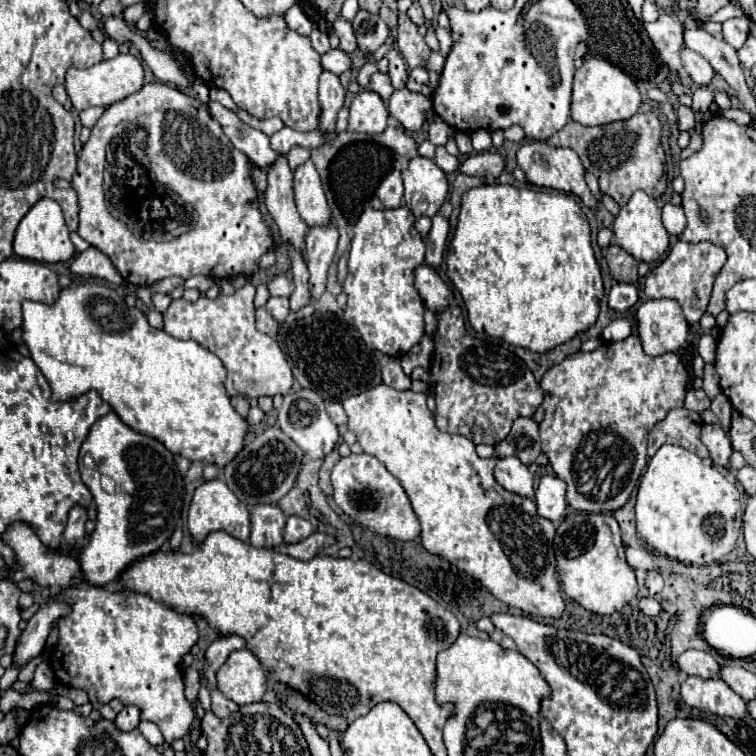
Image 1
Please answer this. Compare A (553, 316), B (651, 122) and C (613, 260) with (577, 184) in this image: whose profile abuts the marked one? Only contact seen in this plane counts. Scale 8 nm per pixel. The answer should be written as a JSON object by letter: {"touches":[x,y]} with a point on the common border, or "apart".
{"A":{"touches":[550,188]},"B":{"touches":[577,156]},"C":"apart"}

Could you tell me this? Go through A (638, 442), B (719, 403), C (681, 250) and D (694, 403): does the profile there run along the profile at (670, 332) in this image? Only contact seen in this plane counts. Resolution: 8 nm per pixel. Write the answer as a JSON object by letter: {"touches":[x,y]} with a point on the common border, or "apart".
{"A":{"touches":[650,354]},"B":"apart","C":{"touches":[673,300]},"D":"apart"}

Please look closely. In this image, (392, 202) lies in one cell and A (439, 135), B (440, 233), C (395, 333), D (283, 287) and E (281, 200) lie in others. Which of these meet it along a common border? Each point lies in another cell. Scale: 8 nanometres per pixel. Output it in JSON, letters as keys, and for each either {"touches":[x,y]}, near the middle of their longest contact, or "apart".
{"A":"apart","B":"apart","C":{"touches":[394,208]},"D":"apart","E":"apart"}

